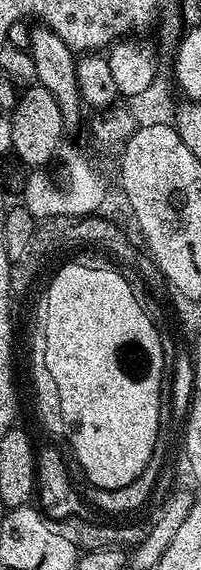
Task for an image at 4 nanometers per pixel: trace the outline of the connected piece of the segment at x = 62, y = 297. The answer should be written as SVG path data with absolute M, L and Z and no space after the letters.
M90 263L85 267L71 267L53 281L52 292L49 293L48 306L48 328L49 328L49 369L53 369L53 377L57 377L57 385L61 385L61 405L65 405L65 412L59 420L65 425L65 433L69 436L69 445L73 448L73 453L77 456L77 461L81 464L81 469L85 472L88 484L92 487L127 487L131 479L139 479L143 467L157 451L156 439L159 431L160 401L162 397L161 380L163 379L164 353L163 343L160 342L159 331L155 323L148 317L147 313L135 299L135 292L132 291L125 278L125 273L113 269L104 269L101 265Z

